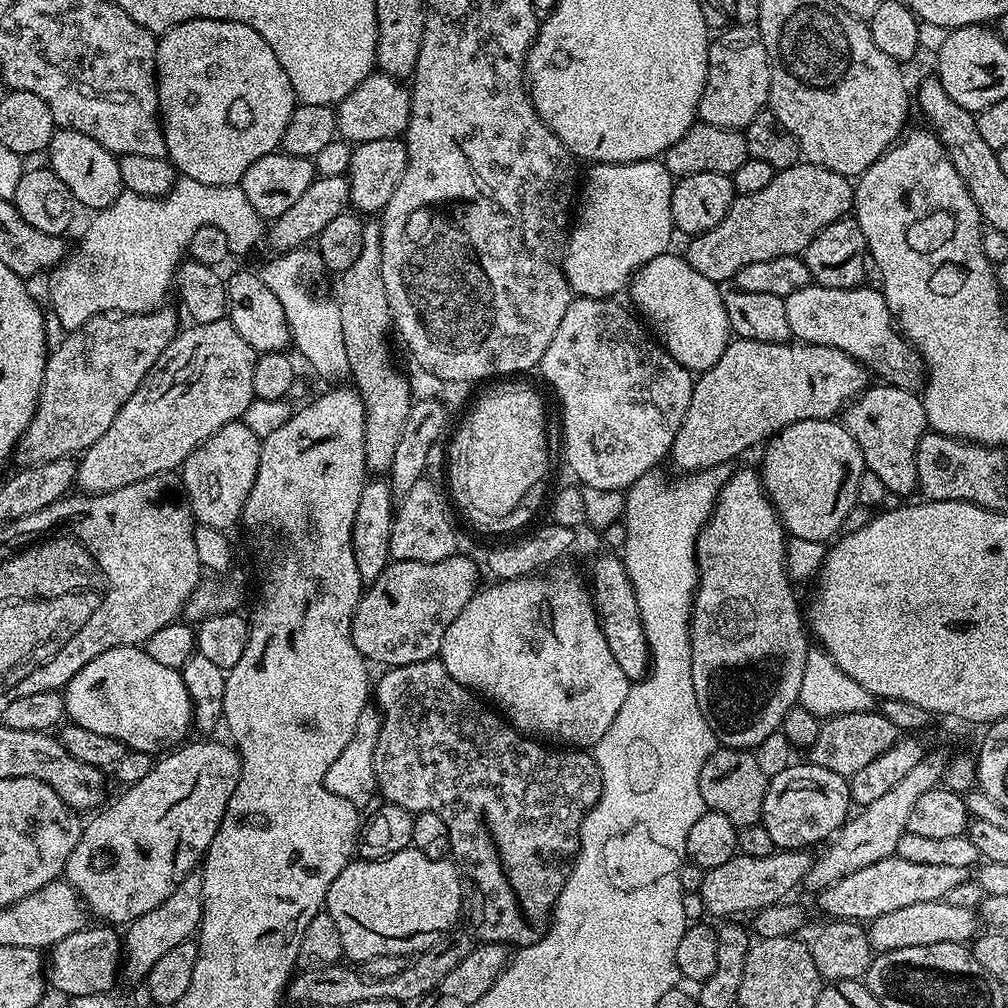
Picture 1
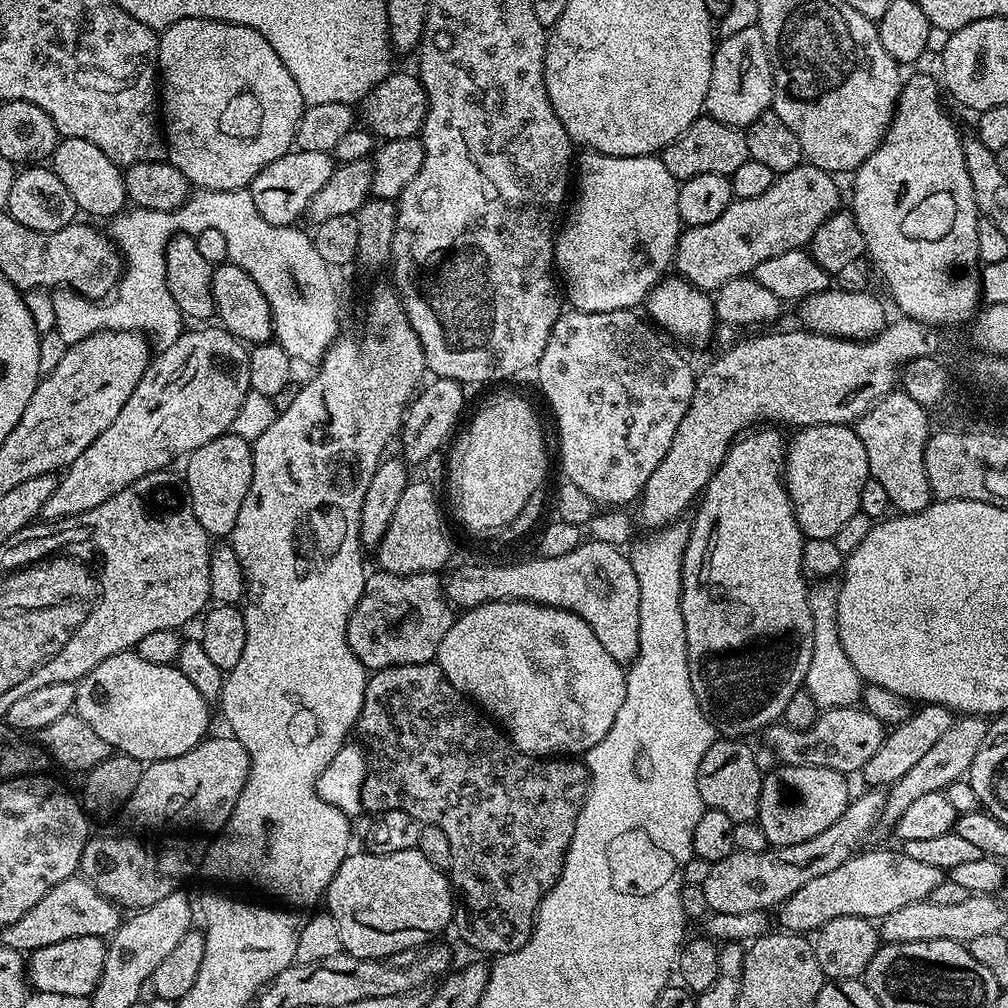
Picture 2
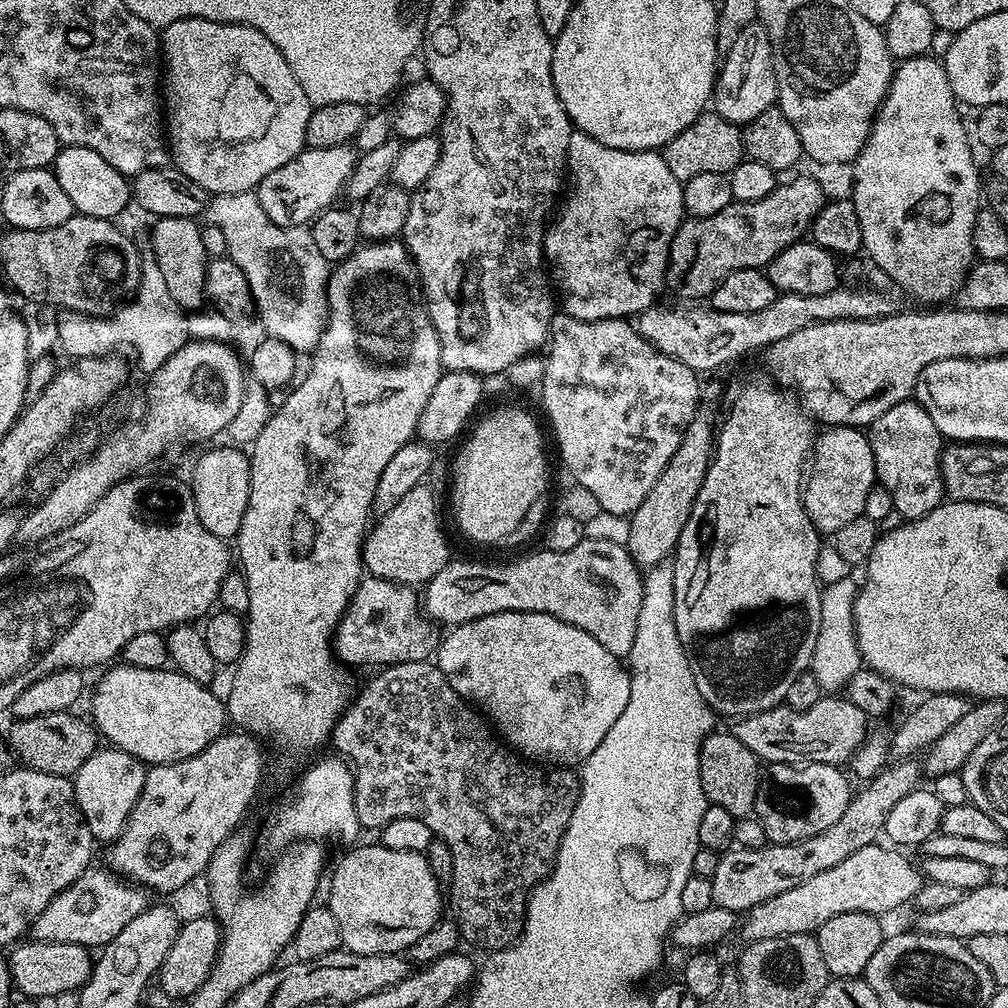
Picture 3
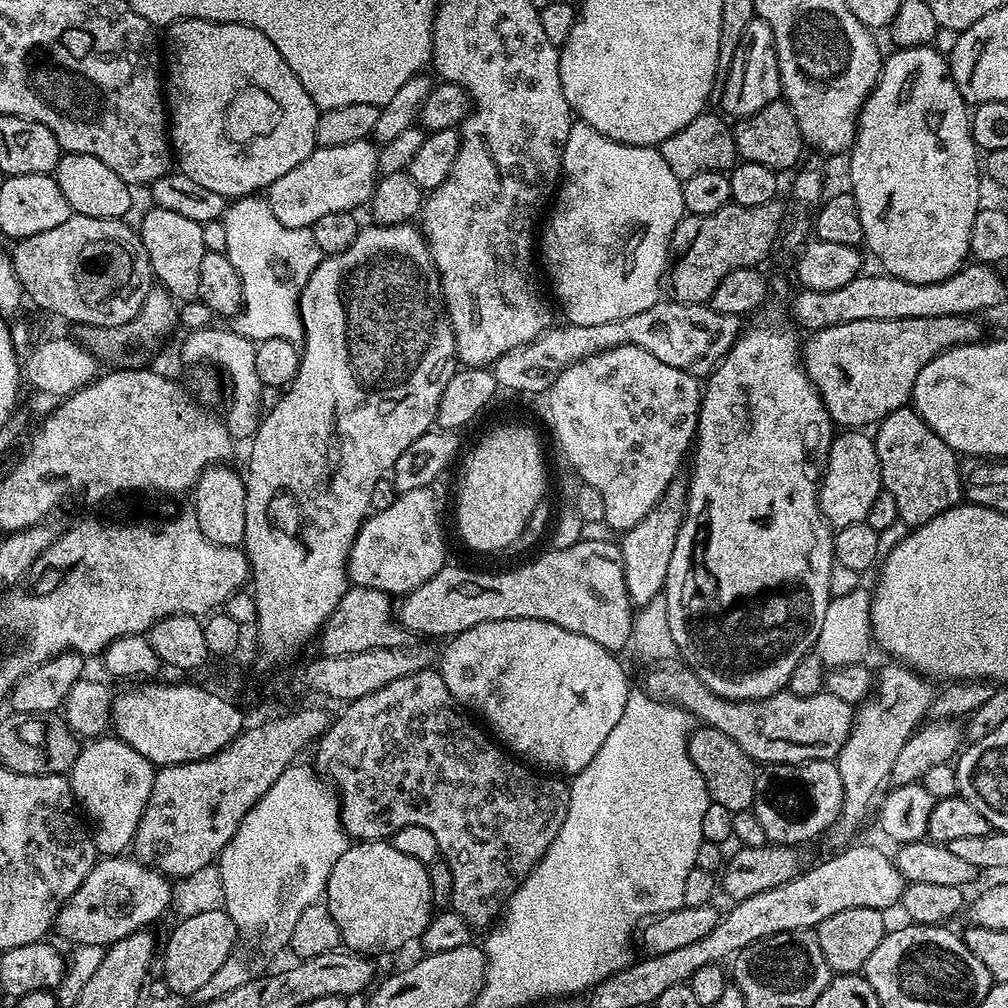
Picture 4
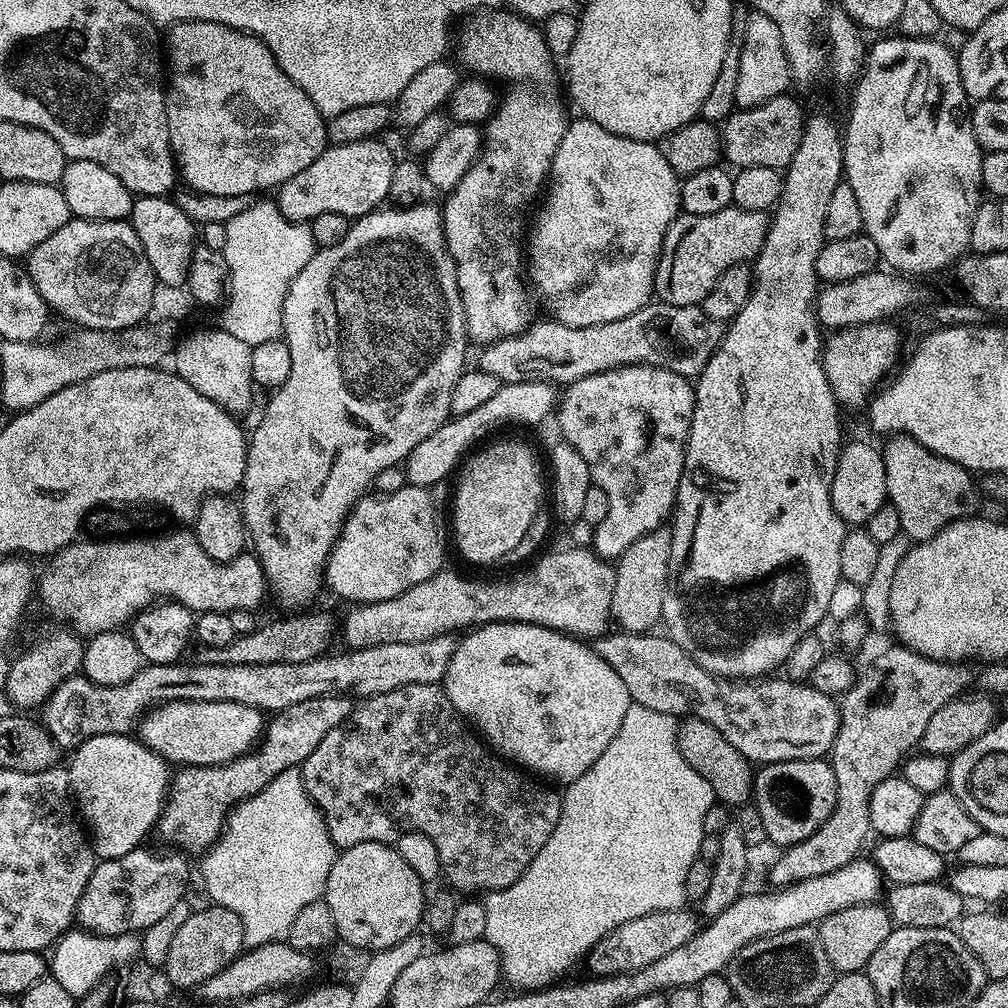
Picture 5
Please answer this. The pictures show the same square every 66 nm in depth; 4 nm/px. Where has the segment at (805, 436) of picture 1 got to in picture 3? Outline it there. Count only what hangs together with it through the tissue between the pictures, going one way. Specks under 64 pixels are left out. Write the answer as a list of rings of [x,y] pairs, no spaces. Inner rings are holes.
[[[828,426],[817,435],[814,445],[814,464],[816,469],[811,469],[804,485],[804,505],[810,522],[822,534],[833,534],[841,530],[846,522],[851,522],[864,514],[866,506],[866,494],[877,483],[876,463],[874,462],[874,450],[870,446],[867,435],[860,428],[845,428],[843,426]]]

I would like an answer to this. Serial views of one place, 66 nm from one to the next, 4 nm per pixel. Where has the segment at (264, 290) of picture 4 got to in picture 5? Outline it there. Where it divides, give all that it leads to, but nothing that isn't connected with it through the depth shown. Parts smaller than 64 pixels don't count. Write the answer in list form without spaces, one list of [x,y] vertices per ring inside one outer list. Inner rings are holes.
[[[254,202],[242,214],[230,218],[226,224],[226,246],[224,262],[230,269],[230,291],[226,296],[228,312],[232,315],[230,330],[234,338],[247,344],[261,344],[281,339],[284,330],[284,299],[290,290],[292,280],[302,274],[302,266],[310,262],[310,258],[318,251],[312,229],[307,223],[287,220],[280,212],[279,203],[260,204]]]

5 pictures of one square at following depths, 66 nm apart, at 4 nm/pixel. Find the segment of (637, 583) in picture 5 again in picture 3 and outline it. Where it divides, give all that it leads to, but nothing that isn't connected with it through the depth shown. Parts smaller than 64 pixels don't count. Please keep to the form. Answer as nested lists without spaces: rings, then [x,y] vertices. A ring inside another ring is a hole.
[[[704,410],[697,411],[690,426],[686,426],[686,434],[682,434],[678,450],[674,450],[674,458],[666,462],[666,470],[662,470],[658,482],[654,482],[650,494],[642,498],[642,506],[630,513],[630,538],[626,547],[639,569],[654,568],[657,564],[665,563],[675,553],[682,526],[686,526],[686,518],[690,518],[698,490],[702,490],[713,447],[714,420],[712,424]]]

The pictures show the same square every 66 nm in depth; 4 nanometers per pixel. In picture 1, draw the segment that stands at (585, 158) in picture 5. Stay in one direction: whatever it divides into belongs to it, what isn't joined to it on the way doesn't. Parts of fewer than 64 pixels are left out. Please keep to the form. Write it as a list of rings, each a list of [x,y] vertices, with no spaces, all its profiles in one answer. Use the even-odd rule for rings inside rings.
[[[659,159],[639,160],[638,162],[630,162],[629,164],[592,164],[589,167],[588,177],[582,180],[582,196],[584,192],[584,205],[579,205],[578,216],[580,212],[580,221],[571,225],[568,233],[568,244],[564,248],[564,273],[568,279],[568,285],[571,286],[576,296],[589,296],[590,298],[612,298],[629,287],[632,283],[632,277],[636,275],[636,271],[642,266],[646,266],[646,262],[650,262],[654,258],[665,255],[669,251],[668,248],[672,244],[672,232],[674,233],[674,225],[672,222],[672,185],[674,177],[668,173],[666,166]]]

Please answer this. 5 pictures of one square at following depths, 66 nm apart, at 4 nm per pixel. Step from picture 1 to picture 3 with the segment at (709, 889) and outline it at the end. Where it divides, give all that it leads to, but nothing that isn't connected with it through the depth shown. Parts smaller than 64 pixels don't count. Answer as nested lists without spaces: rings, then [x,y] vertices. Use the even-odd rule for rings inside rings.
[[[900,758],[889,766],[880,769],[877,776],[857,791],[852,801],[846,806],[846,814],[830,826],[830,830],[822,830],[822,834],[814,834],[814,838],[806,838],[802,842],[789,844],[773,844],[763,848],[733,847],[723,853],[717,862],[717,870],[711,876],[714,886],[714,905],[737,914],[746,914],[758,902],[766,902],[766,898],[775,898],[785,890],[794,886],[802,886],[814,874],[822,874],[822,870],[830,870],[830,866],[838,866],[838,862],[846,862],[850,854],[862,850],[862,846],[870,846],[881,839],[886,822],[886,814],[894,810],[894,805],[906,798],[921,783],[922,764],[916,758]]]

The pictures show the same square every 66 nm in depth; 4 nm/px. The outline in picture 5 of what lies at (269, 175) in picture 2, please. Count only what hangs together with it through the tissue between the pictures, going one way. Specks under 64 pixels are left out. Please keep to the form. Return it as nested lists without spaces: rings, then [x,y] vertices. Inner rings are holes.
[[[373,138],[325,148],[321,156],[306,166],[306,170],[294,174],[294,178],[280,185],[278,203],[281,214],[287,220],[310,222],[318,218],[318,214],[342,214],[349,218],[359,218],[377,211],[389,199],[394,165],[392,152],[382,141]]]

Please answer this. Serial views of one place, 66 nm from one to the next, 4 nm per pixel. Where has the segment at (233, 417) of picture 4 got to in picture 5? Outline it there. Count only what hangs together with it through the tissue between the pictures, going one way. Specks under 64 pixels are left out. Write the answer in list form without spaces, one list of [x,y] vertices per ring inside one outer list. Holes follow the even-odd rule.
[[[227,327],[204,328],[201,332],[192,332],[179,341],[174,351],[174,371],[183,376],[198,394],[210,398],[222,410],[233,414],[247,413],[251,406],[252,375],[250,374],[250,354],[252,345],[234,338]]]

